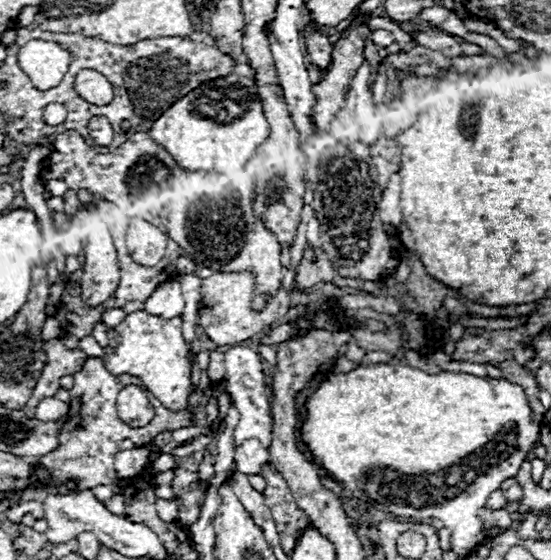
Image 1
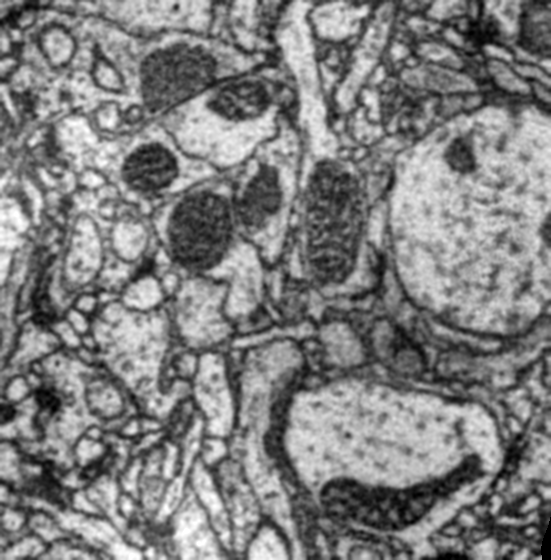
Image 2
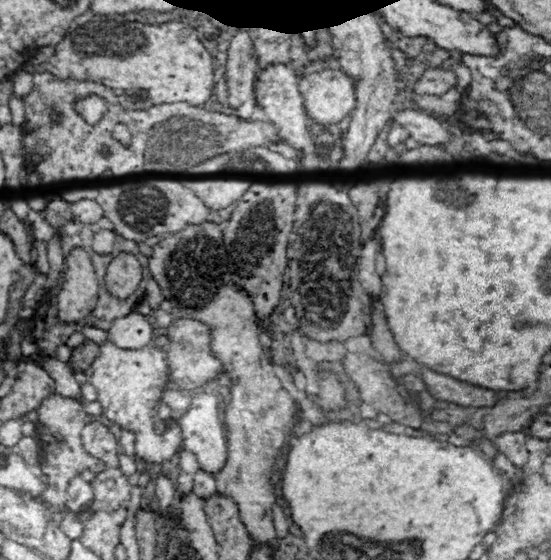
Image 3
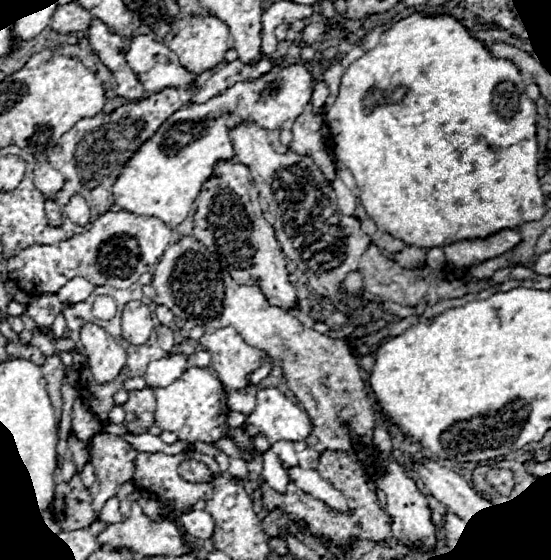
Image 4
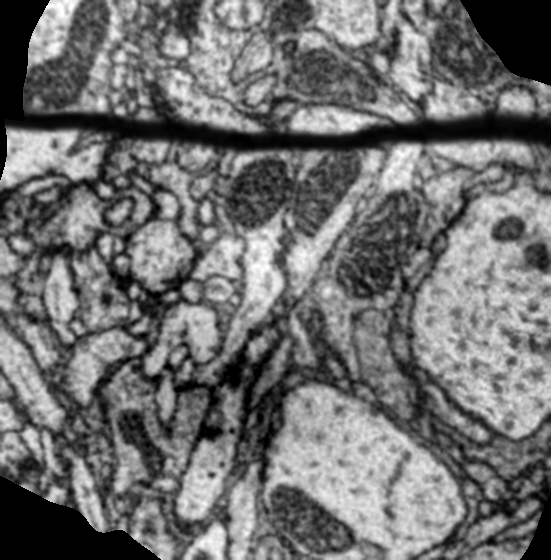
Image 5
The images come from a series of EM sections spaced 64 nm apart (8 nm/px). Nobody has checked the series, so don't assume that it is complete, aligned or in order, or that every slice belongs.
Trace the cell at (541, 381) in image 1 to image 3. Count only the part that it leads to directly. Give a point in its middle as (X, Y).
(512, 444)

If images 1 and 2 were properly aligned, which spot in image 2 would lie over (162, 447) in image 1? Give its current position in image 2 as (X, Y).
(127, 441)

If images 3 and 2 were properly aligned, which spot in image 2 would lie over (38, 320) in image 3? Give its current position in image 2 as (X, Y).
(43, 280)

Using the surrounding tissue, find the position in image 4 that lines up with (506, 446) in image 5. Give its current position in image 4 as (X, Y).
(539, 225)

